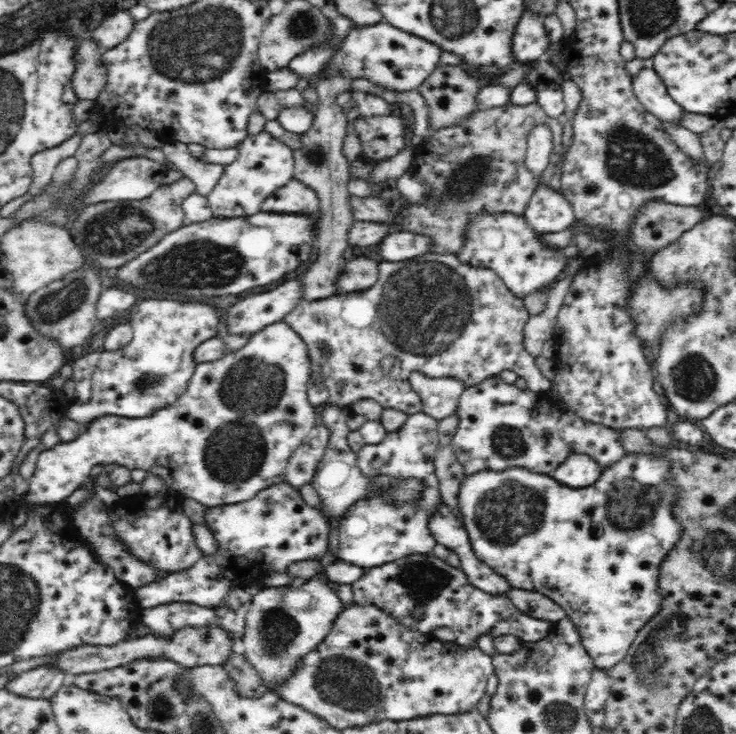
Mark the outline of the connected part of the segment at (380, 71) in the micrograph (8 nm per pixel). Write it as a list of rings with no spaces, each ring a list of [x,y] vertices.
[[[385,22],[374,23],[373,26],[351,30],[341,46],[333,52],[327,65],[309,80],[315,80],[318,86],[324,78],[337,74],[337,76],[353,79],[370,79],[376,85],[390,89],[392,94],[414,92],[440,64],[440,54],[442,54],[440,46],[430,41],[425,41],[414,34],[407,34]]]

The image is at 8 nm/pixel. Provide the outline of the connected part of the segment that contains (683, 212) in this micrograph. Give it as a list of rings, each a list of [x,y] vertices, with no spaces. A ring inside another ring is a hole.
[[[648,202],[642,206],[632,225],[632,239],[642,254],[654,254],[679,240],[683,232],[702,220],[698,206]]]

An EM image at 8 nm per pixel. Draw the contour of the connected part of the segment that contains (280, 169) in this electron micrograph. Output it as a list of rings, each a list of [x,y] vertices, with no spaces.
[[[262,131],[249,134],[240,142],[238,150],[237,159],[224,166],[216,186],[208,193],[209,205],[216,216],[236,218],[256,214],[261,211],[261,204],[268,196],[294,179],[293,150],[270,133]]]

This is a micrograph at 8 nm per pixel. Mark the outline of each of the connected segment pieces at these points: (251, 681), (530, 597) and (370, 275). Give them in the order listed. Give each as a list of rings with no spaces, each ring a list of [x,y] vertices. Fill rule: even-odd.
[[[235,652],[230,654],[227,660],[222,663],[222,667],[228,671],[230,679],[234,680],[234,687],[242,697],[258,698],[270,692],[262,684],[256,669],[253,668],[244,654]]]
[[[510,587],[507,596],[524,614],[534,618],[545,618],[552,622],[562,620],[565,617],[564,609],[557,605],[551,598],[540,592],[534,592]]]
[[[360,256],[346,261],[342,274],[338,277],[339,292],[353,293],[368,290],[376,284],[379,275],[379,263]]]

